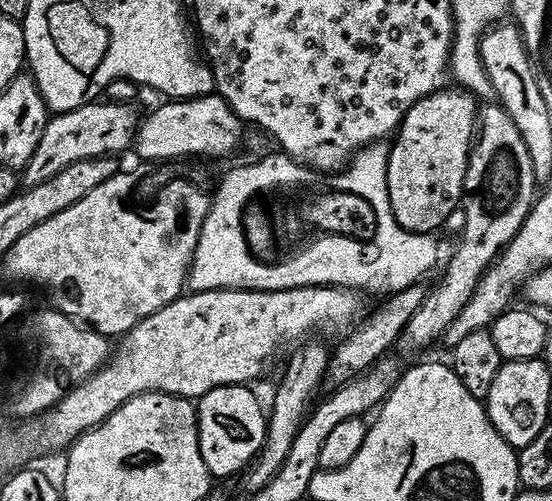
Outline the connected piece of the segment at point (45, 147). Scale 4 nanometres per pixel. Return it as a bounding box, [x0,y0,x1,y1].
[22,101,141,187]

